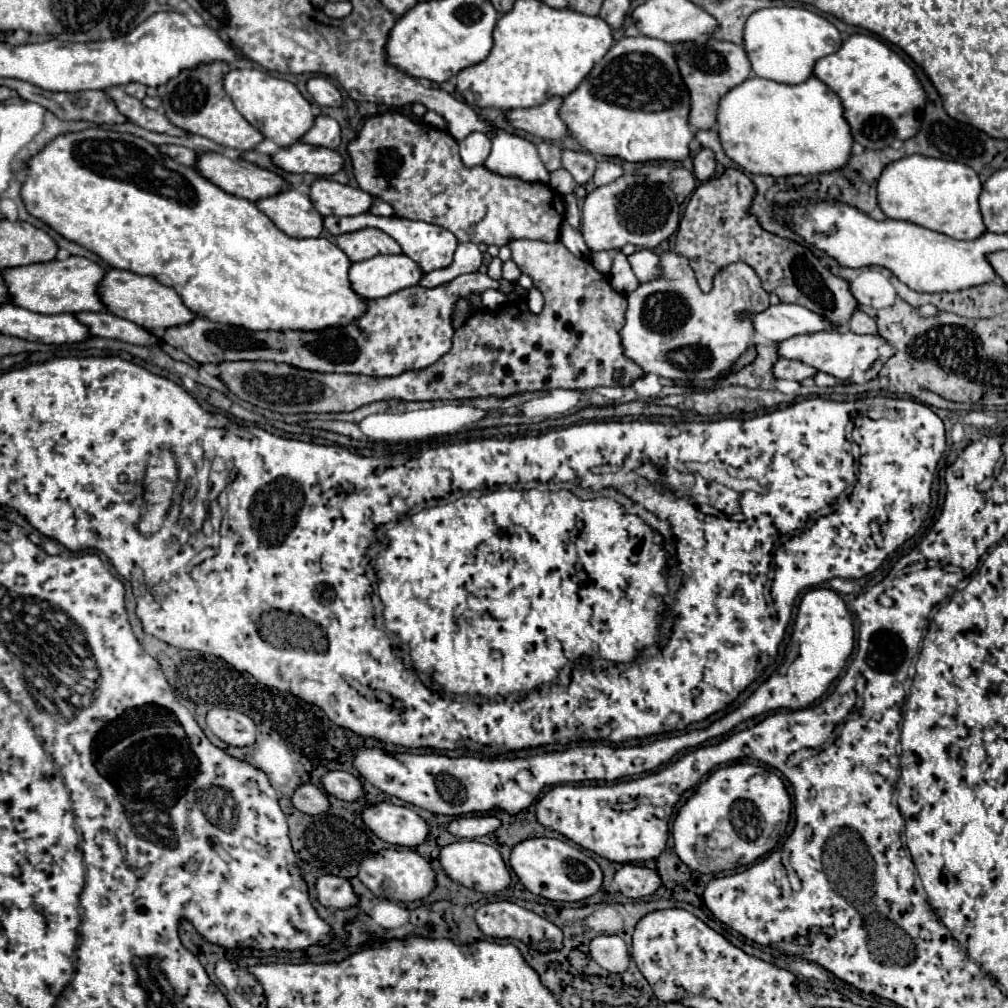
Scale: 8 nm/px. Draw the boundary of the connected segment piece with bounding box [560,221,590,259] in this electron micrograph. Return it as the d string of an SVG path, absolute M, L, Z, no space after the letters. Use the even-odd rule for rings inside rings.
M566 221L562 223L560 241L564 243L564 247L566 247L572 255L576 255L576 257L580 257L580 259L590 259L590 251L586 249L586 243L584 243L584 239L582 239L580 231L572 229Z

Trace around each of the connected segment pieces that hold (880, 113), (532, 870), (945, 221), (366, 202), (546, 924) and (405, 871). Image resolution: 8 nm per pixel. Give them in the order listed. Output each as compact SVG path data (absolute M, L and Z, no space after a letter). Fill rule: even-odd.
M862 33L850 35L836 53L816 61L814 77L826 83L840 97L844 107L844 119L850 125L850 133L854 141L864 145L866 149L884 149L894 141L906 141L906 137L914 137L914 133L918 133L916 119L918 119L918 111L922 109L922 101L926 99L926 93L920 81L916 79L912 67L896 51L892 51L882 39Z
M534 837L518 843L510 855L510 867L530 893L550 901L582 901L594 895L602 885L602 871L598 863L562 839Z
M924 155L902 157L886 165L876 185L878 205L886 217L910 221L952 239L974 239L986 231L978 209L980 189L982 183L968 165Z
M316 179L312 183L310 201L322 217L328 215L348 217L348 215L368 213L374 203L374 197L362 191L360 187L342 185L332 179Z
M496 901L496 903L482 905L476 911L476 923L484 935L494 937L494 939L512 937L512 939L518 939L538 951L550 951L550 949L562 947L562 931L554 923L550 923L548 919L544 919L524 907L518 907L516 903L510 903L510 901Z
M382 849L368 855L358 867L358 879L376 895L390 901L420 901L434 889L434 871L424 857L410 849Z

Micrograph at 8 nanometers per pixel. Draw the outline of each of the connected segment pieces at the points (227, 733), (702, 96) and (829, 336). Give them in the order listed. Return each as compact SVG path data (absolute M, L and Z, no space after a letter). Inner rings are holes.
M214 707L206 715L206 723L208 723L210 731L228 745L244 747L244 745L254 743L256 725L248 715L244 715L240 711Z
M704 37L704 39L700 39L700 43L696 43L696 41L676 43L672 47L676 51L678 71L682 75L682 81L686 85L688 93L690 93L688 123L694 129L714 129L718 99L734 85L748 79L752 73L752 67L750 67L744 47L730 43L730 41L720 41L716 37Z
M852 331L846 333L814 333L814 335L802 335L792 337L790 341L782 341L778 351L786 359L798 359L802 363L808 363L816 367L822 373L834 375L836 379L850 379L854 371L868 371L878 359L880 359L880 347L888 341L884 337L876 335L856 335Z

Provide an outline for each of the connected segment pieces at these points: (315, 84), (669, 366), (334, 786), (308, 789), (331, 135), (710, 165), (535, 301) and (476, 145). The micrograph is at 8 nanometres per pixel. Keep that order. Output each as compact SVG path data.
M312 77L308 81L308 91L314 97L314 101L322 107L340 107L342 105L342 95L340 95L338 87L324 77Z
M666 251L660 255L662 275L648 283L640 283L634 293L628 293L628 311L626 325L622 327L622 345L626 357L638 363L646 373L654 373L668 379L716 379L726 369L730 369L754 343L754 325L752 317L770 307L770 293L764 291L756 271L738 261L730 263L714 275L714 289L702 293L696 281L696 273L690 267L690 261L684 255Z
M330 771L322 777L322 787L328 795L340 799L340 801L356 801L362 797L362 785L360 781L346 773L346 771Z
M304 783L294 791L292 805L306 815L318 815L318 813L324 813L330 803L328 803L328 797L318 787Z
M320 115L320 117L316 117L314 127L300 141L318 145L318 147L338 149L340 141L342 141L342 131L340 131L340 125L336 119L332 119L328 115Z
M700 149L700 153L694 157L694 175L700 181L706 181L712 177L714 169L716 169L714 151L712 149Z
M532 287L530 291L528 291L528 307L530 307L530 311L532 313L540 313L542 311L542 307L544 307L544 299L542 299L542 295Z
M470 133L466 139L460 141L460 157L466 167L484 165L486 157L490 155L492 141L484 133Z

